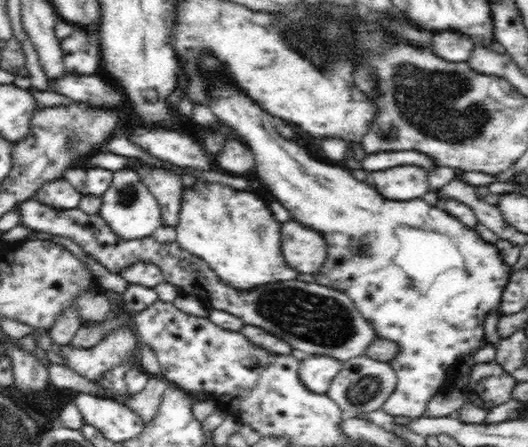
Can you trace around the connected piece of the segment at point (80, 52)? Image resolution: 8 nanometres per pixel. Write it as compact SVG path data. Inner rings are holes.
M78 30L78 35L62 39L64 66L66 72L72 75L92 76L102 66L101 50L96 39L91 39L84 30Z

